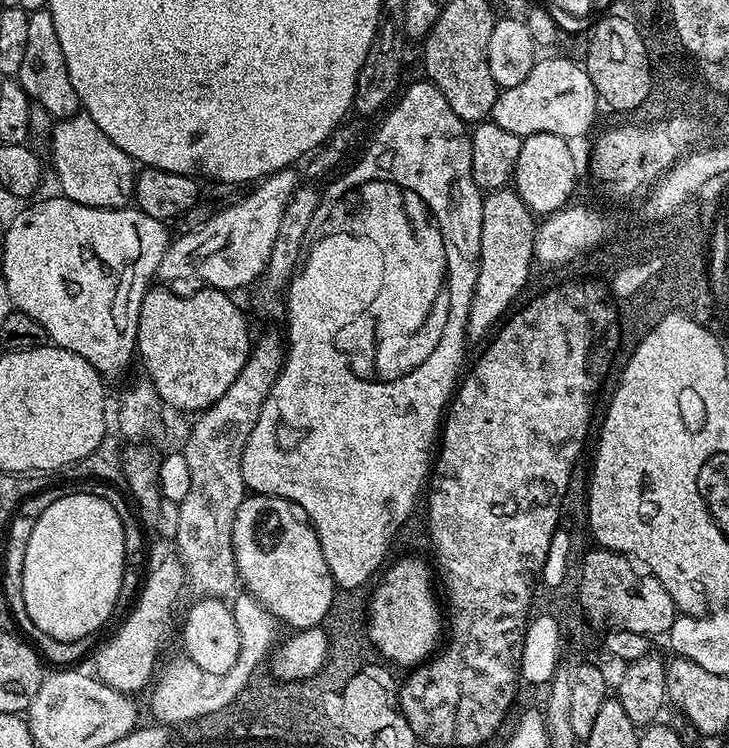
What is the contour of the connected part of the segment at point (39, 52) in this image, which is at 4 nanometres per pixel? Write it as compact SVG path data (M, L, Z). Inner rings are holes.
M47 7L28 13L30 22L26 25L26 54L22 58L22 70L18 77L22 90L32 100L32 103L43 106L53 121L69 119L81 111L80 99L70 83L70 70L66 70L66 58L62 58L62 46L58 46L58 30L54 30L54 18L48 13Z

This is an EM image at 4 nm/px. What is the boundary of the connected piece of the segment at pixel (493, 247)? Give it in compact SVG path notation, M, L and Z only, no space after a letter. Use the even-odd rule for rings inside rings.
M511 187L500 188L497 192L490 192L484 196L480 265L468 311L467 339L469 341L487 341L493 329L505 319L509 309L521 299L520 291L527 286L528 275L531 274L532 268L534 269L534 242L537 227L537 217Z

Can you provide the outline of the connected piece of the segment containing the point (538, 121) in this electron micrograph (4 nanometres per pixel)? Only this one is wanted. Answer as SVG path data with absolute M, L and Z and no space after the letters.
M548 56L537 59L536 64L518 82L518 86L510 86L499 93L490 115L491 123L502 126L502 130L510 130L510 134L521 138L530 134L558 134L563 140L575 141L575 136L584 136L592 128L596 120L596 104L598 97L594 90L594 82L590 82L590 74L583 63L567 60L564 56Z

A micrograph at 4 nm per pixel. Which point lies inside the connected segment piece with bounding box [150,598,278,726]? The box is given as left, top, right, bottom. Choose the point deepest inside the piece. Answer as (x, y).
(184, 692)

